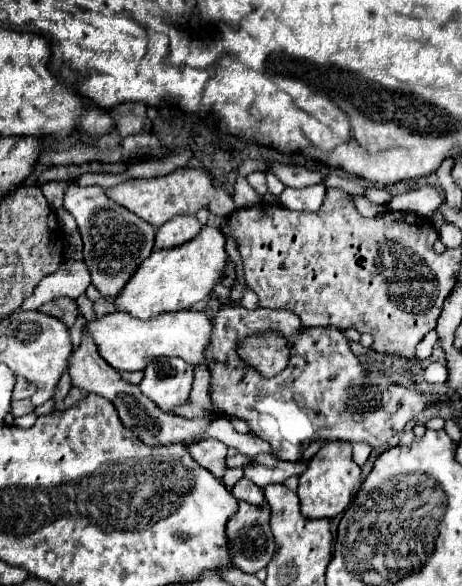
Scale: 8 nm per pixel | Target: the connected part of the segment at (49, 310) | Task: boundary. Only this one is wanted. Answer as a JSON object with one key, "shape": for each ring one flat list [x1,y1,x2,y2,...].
{"shape":[[54,298,48,304,40,306,40,312,60,318,68,328,72,328,78,318,78,306,72,298]]}

